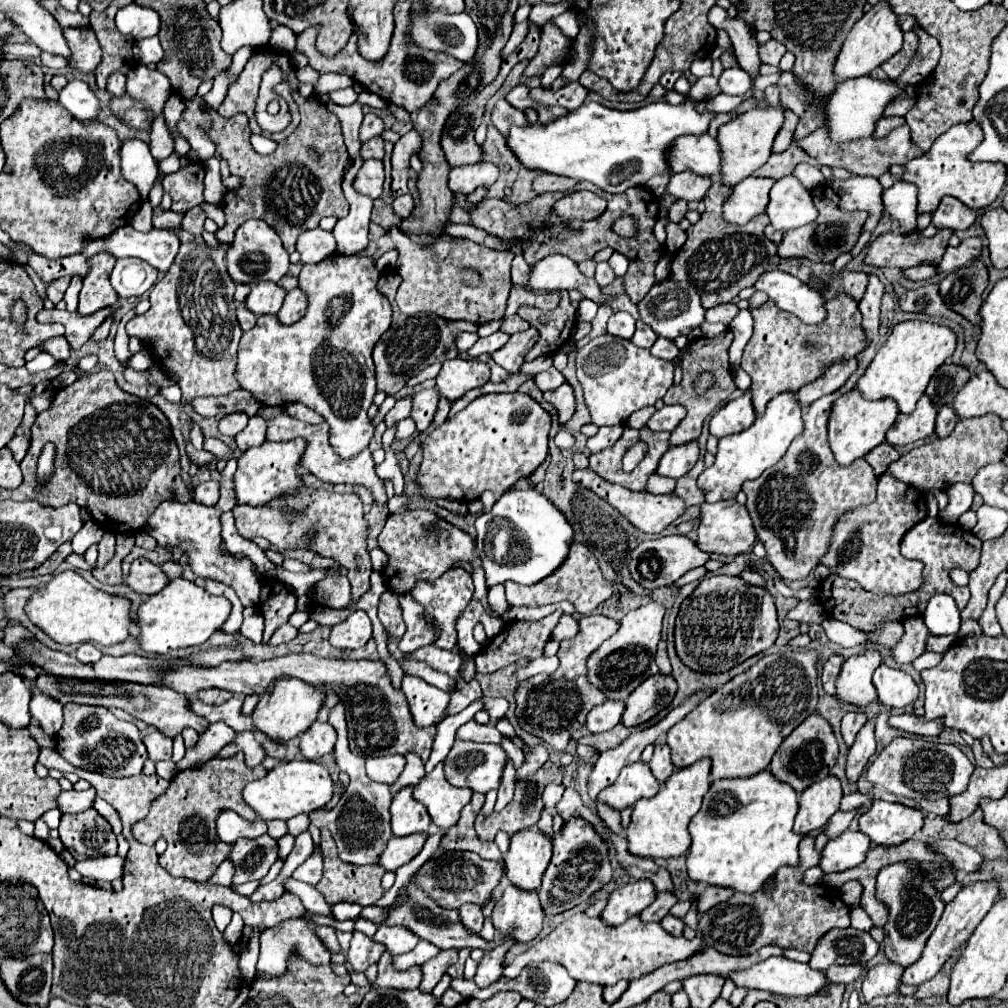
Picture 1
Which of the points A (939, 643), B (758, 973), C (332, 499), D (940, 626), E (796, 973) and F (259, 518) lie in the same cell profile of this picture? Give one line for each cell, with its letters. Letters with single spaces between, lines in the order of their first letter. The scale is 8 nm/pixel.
A
B E
C F
D

